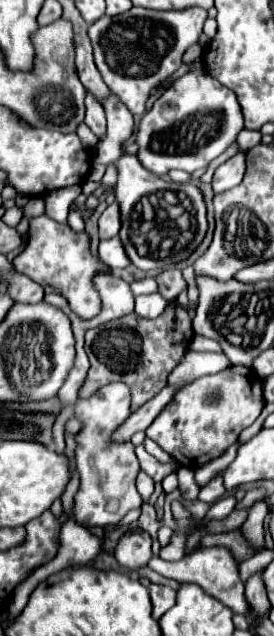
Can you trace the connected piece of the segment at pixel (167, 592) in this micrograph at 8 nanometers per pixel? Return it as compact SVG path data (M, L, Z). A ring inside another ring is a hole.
M150 583L148 591L150 591L152 605L154 605L154 611L152 611L154 619L160 619L170 607L174 607L174 603L176 603L176 591L172 587Z

